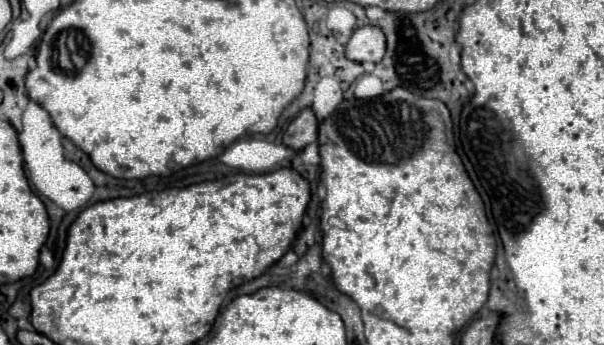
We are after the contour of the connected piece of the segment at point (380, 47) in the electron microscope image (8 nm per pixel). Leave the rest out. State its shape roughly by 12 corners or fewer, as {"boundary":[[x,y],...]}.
{"boundary":[[359,27],[345,45],[351,61],[379,63],[385,35]]}

